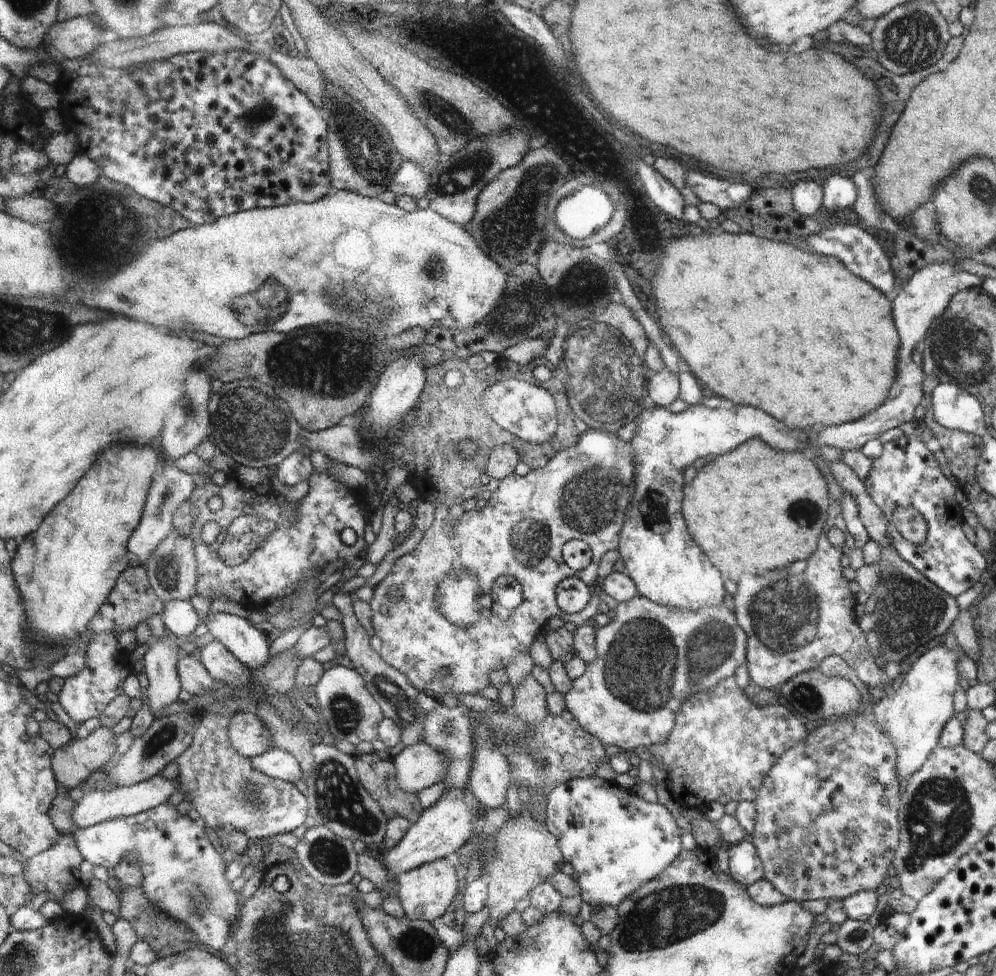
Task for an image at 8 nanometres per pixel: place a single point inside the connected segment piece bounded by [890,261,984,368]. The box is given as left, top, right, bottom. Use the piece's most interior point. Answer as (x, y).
(928, 293)

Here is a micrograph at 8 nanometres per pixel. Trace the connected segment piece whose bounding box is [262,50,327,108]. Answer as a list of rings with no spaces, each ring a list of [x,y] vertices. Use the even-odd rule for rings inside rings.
[[[274,50],[268,54],[262,54],[262,56],[266,60],[272,60],[272,64],[276,64],[276,68],[280,68],[280,72],[284,72],[284,76],[288,80],[292,80],[292,84],[295,84],[296,88],[307,94],[312,104],[322,108],[327,81],[314,60],[290,58],[290,56],[274,52]]]

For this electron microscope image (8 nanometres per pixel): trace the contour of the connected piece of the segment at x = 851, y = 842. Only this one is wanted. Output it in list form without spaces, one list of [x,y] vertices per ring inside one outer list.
[[[862,711],[854,716],[833,719],[823,724],[813,725],[812,732],[800,744],[792,746],[784,756],[776,762],[768,772],[764,784],[760,787],[759,795],[753,800],[756,808],[756,826],[748,839],[756,848],[764,866],[764,878],[781,892],[786,898],[802,902],[802,900],[844,900],[862,890],[876,890],[882,880],[886,878],[888,866],[895,858],[898,850],[898,810],[900,810],[900,782],[898,782],[899,768],[896,764],[896,745],[891,736],[879,727],[874,720],[866,720]]]

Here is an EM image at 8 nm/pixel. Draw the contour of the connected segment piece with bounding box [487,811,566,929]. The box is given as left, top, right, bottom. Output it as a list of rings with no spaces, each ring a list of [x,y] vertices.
[[[524,811],[512,819],[508,827],[500,829],[495,834],[495,857],[489,862],[487,883],[487,906],[489,910],[490,926],[495,929],[516,908],[518,900],[522,900],[530,890],[548,883],[555,872],[560,872],[565,864],[559,841],[546,824],[537,821],[532,814]]]

